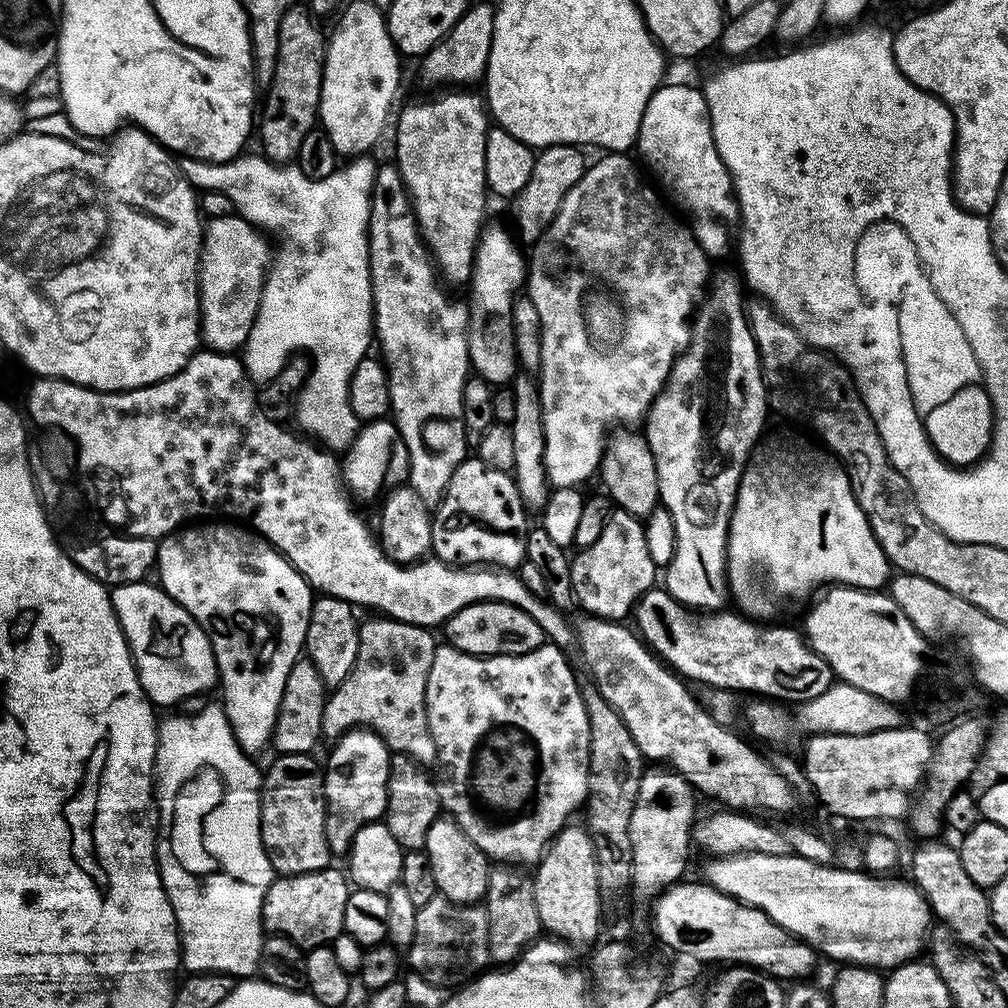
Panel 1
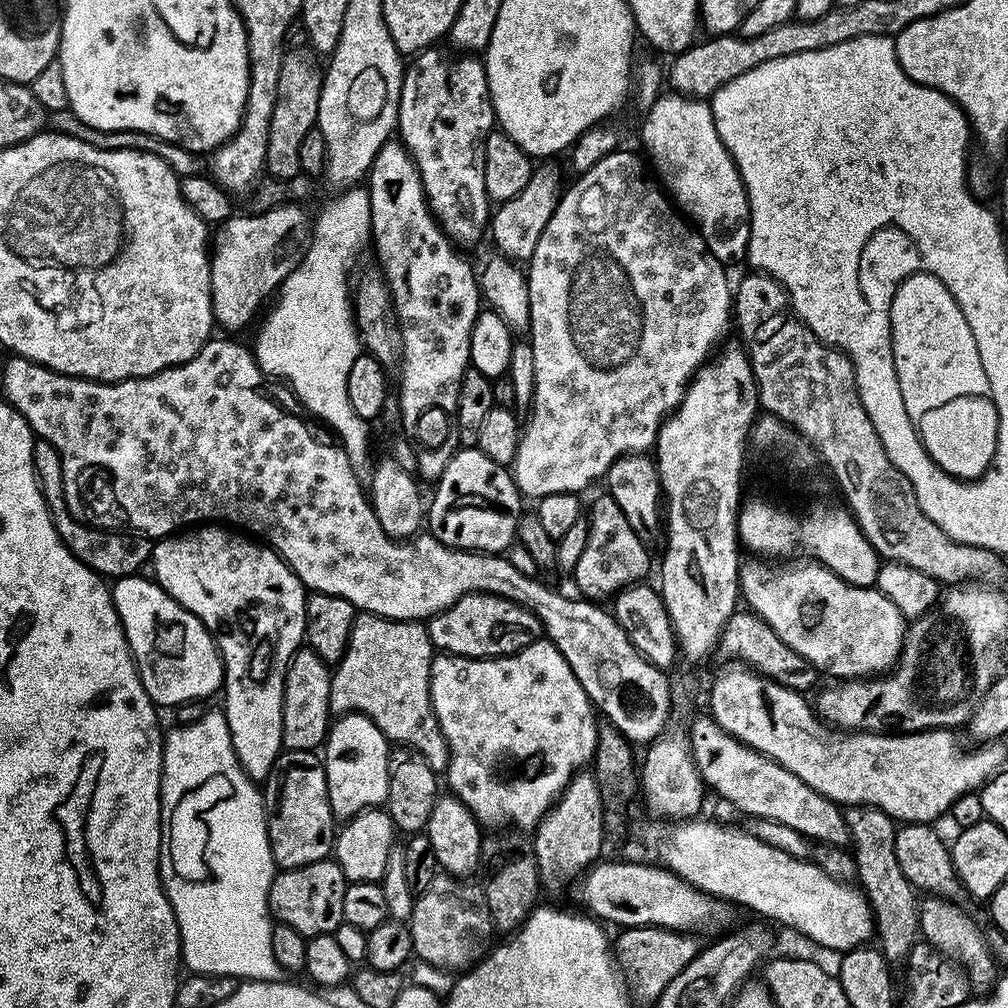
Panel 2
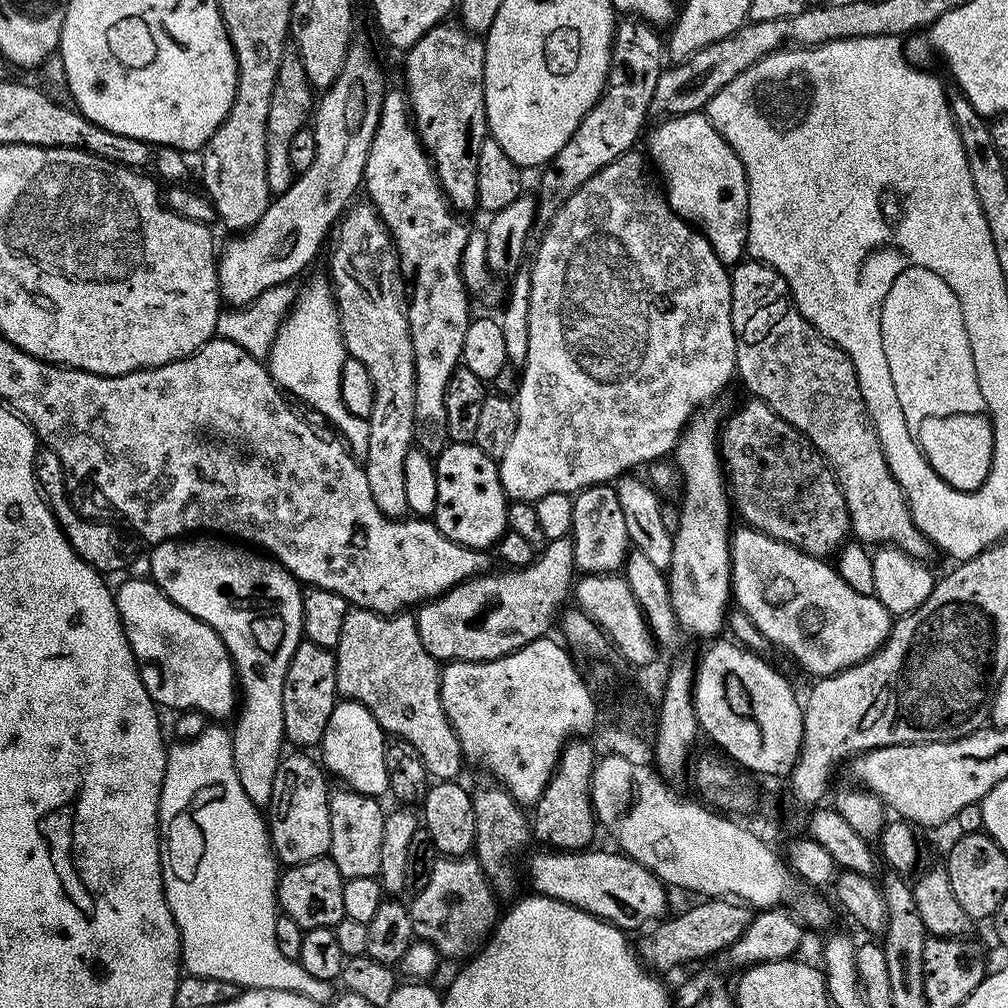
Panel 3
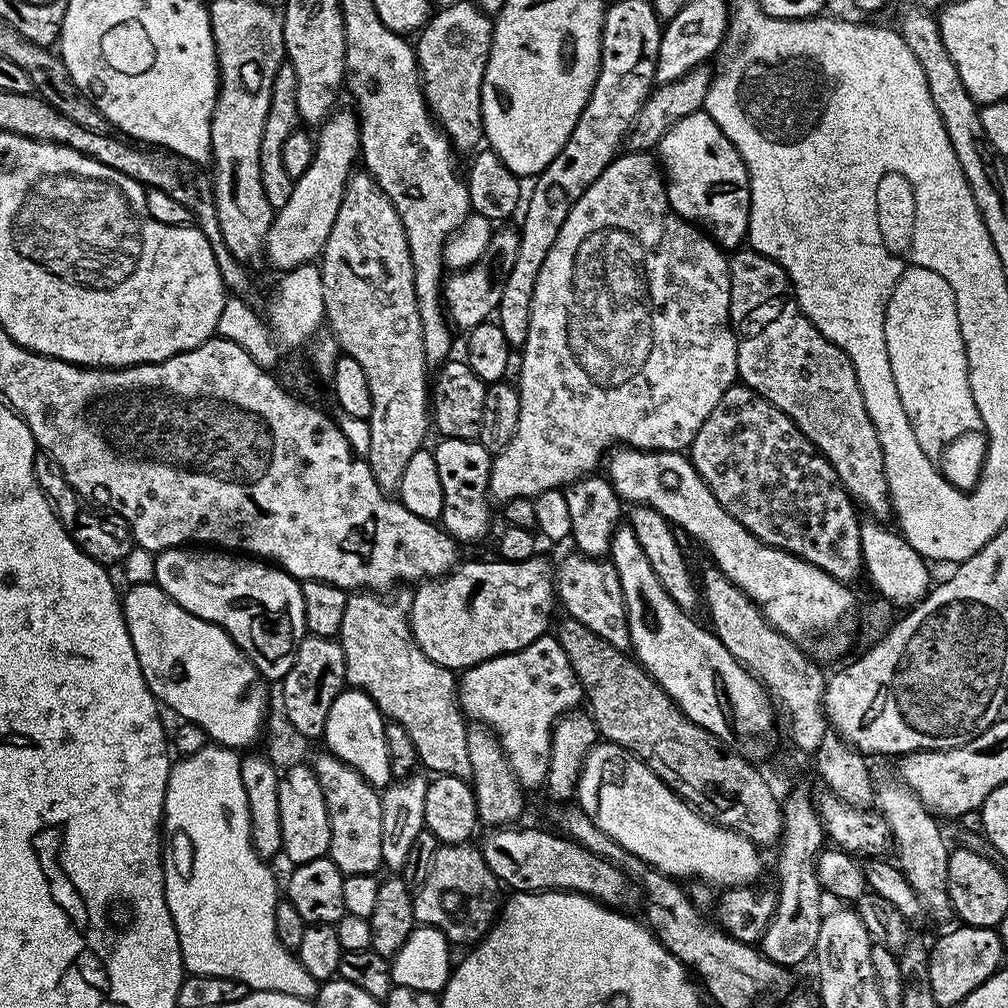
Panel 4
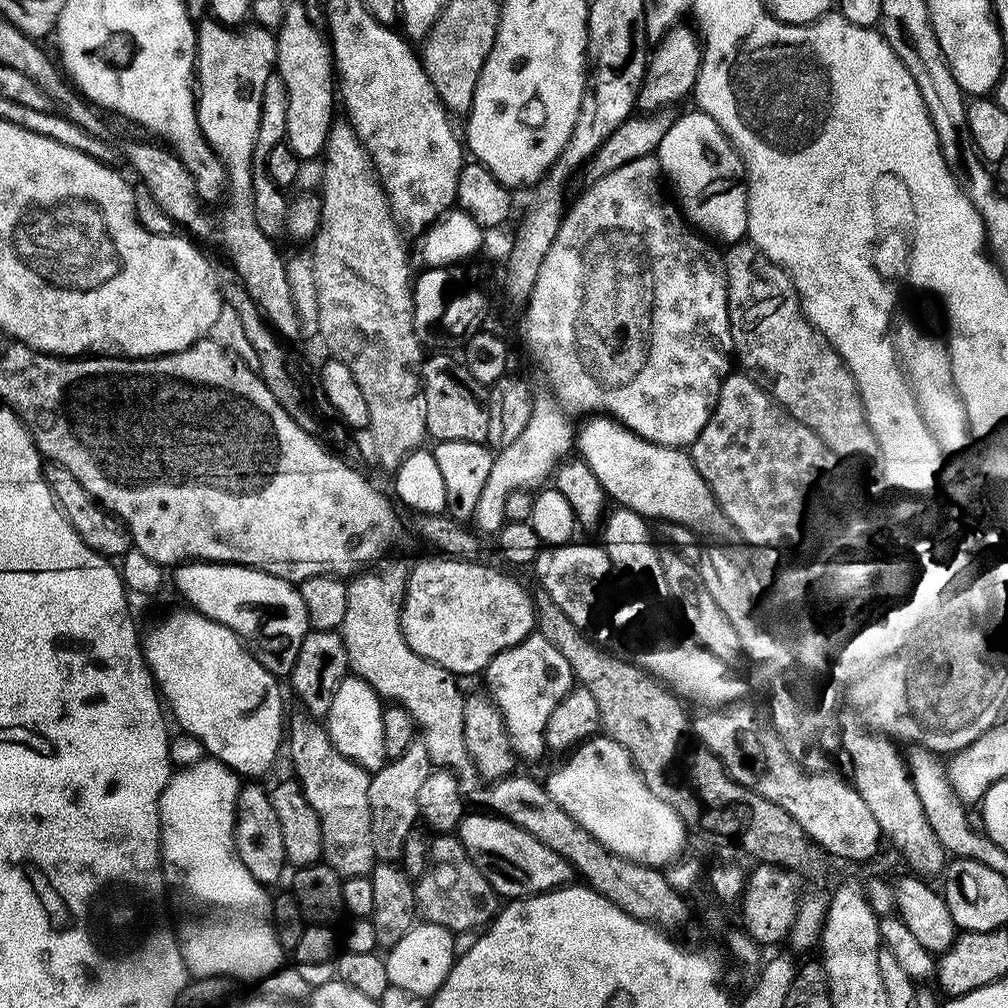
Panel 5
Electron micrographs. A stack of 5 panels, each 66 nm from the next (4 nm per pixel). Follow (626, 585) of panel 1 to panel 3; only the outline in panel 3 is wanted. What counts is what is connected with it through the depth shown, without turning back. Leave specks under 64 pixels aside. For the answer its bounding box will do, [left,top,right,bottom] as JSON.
[572,483,630,574]

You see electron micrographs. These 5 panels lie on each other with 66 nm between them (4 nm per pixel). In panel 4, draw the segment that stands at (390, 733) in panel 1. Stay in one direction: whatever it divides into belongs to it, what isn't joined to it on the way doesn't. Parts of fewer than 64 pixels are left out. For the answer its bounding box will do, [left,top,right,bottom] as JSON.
[338,592,471,781]

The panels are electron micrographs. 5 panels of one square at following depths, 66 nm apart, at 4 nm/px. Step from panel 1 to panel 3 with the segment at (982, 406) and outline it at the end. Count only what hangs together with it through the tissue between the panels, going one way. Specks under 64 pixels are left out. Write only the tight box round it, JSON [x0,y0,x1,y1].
[914,409,996,492]

